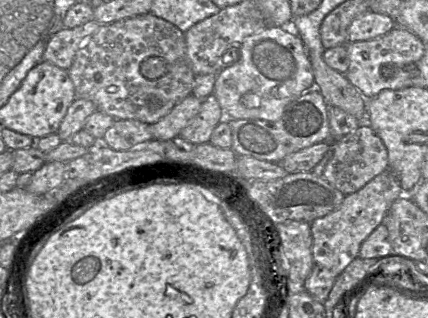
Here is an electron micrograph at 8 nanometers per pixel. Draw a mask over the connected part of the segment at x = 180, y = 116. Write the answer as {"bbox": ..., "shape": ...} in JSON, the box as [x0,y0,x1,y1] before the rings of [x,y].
{"bbox":[150,94,202,142],"shape":[[[192,94],[183,99],[166,116],[150,125],[153,139],[165,142],[179,136],[198,114],[201,104],[202,100]]]}

